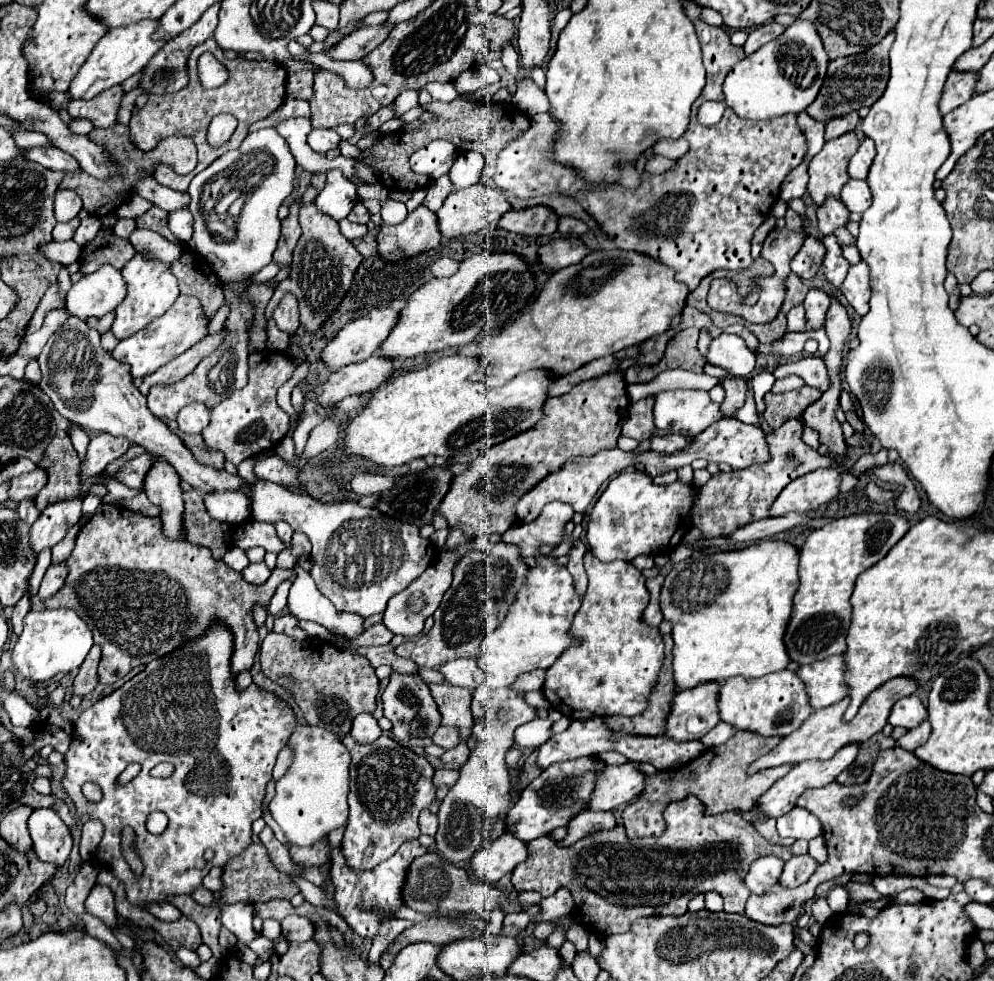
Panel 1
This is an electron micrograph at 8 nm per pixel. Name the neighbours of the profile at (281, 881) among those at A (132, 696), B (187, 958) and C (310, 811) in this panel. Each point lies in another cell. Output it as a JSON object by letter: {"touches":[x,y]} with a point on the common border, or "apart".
{"A":{"touches":[237,854]},"B":"apart","C":"apart"}

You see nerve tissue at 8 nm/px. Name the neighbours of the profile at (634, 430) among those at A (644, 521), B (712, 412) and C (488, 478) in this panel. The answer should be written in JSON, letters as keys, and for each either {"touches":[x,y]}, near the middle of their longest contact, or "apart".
{"A":"apart","B":{"touches":[653,412]},"C":{"touches":[626,419]}}

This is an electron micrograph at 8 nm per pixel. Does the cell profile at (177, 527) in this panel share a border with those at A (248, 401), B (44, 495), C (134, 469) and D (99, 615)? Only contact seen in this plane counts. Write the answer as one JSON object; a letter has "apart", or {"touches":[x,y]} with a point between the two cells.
{"A":"apart","B":"apart","C":{"touches":[148,473]},"D":{"touches":[164,533]}}

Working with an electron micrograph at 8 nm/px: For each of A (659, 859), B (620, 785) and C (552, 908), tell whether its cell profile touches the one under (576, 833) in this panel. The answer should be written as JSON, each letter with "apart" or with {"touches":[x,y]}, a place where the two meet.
{"A":{"touches":[585,836]},"B":{"touches":[602,809]},"C":"apart"}

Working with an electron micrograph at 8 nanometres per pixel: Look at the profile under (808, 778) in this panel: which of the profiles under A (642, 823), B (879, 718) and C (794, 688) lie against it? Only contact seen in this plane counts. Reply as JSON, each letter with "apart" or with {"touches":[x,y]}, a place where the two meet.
{"A":{"touches":[774,783]},"B":{"touches":[832,755]},"C":"apart"}

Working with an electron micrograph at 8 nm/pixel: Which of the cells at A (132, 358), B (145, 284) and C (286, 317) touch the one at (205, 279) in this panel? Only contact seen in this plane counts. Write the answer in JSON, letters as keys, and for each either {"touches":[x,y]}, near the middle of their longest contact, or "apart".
{"A":{"touches":[200,302]},"B":{"touches":[176,278]},"C":"apart"}

